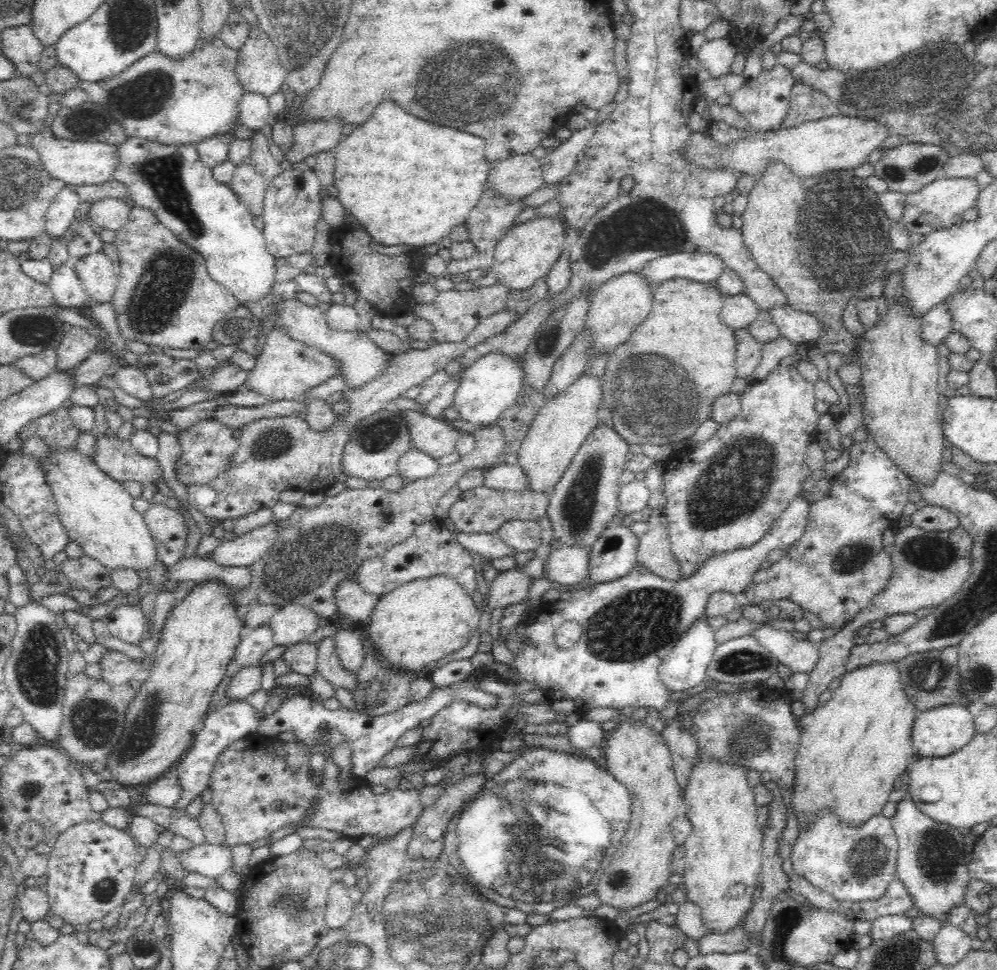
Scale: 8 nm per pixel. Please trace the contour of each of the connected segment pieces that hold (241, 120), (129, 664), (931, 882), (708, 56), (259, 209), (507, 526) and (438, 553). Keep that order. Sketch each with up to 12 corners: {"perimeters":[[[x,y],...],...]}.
{"perimeters":[[[245,91],[237,124],[252,131],[273,120],[267,97]],[[108,650],[99,664],[100,679],[124,684],[144,667],[122,652]],[[909,792],[890,819],[896,878],[943,924],[972,881],[964,831]],[[729,38],[705,40],[695,54],[712,78],[730,74],[740,52]],[[238,165],[228,185],[253,217],[263,214],[268,181]],[[507,520],[497,533],[515,553],[536,550],[542,528]],[[435,519],[355,578],[381,597],[411,580],[446,575],[471,596],[474,559]]]}

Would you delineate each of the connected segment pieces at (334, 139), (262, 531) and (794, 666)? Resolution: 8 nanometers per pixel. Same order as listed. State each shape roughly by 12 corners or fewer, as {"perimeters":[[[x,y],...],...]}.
{"perimeters":[[[338,117],[293,124],[285,163],[333,149],[342,137]],[[278,521],[220,541],[222,566],[250,566],[278,536]],[[763,623],[752,634],[794,673],[818,662],[818,644]]]}

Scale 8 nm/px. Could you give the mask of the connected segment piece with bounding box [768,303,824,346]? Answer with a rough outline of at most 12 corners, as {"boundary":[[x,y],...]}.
{"boundary":[[788,303],[768,310],[781,336],[813,344],[824,325]]}

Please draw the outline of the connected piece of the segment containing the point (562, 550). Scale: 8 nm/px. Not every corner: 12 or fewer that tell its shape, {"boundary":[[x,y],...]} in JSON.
{"boundary":[[591,547],[552,549],[543,578],[573,585],[588,578]]}

